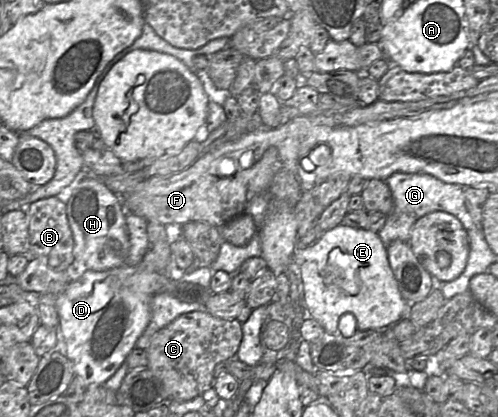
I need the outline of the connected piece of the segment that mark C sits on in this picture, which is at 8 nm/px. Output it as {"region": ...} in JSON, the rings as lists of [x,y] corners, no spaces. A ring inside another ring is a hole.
{"region":[[[206,310],[178,316],[151,338],[147,352],[149,368],[162,382],[166,401],[188,401],[213,387],[214,369],[220,362],[236,356],[242,341],[242,323],[221,319]]]}

